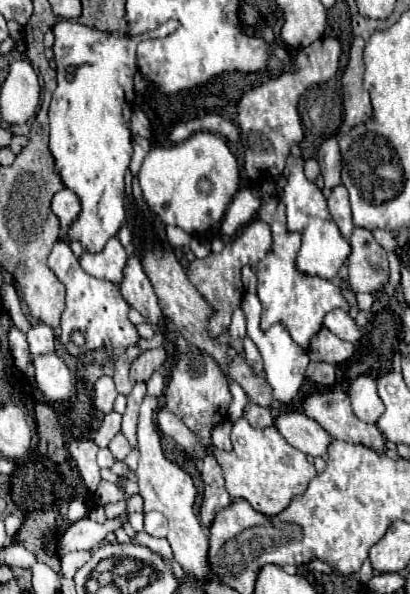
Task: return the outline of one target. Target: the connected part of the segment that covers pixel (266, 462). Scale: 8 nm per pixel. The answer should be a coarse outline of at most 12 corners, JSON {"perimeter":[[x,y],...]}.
{"perimeter":[[274,427],[214,449],[232,499],[276,515],[316,477]]}

